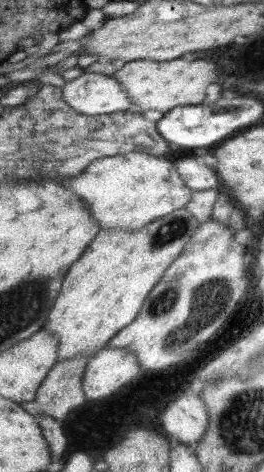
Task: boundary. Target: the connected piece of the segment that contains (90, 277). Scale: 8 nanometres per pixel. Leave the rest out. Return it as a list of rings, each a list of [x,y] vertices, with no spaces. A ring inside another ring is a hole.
[[[177,208],[135,231],[103,231],[69,268],[63,288],[47,314],[45,330],[59,340],[57,361],[81,354],[93,356],[141,312],[145,300],[169,265],[184,251],[200,221],[185,208]]]

